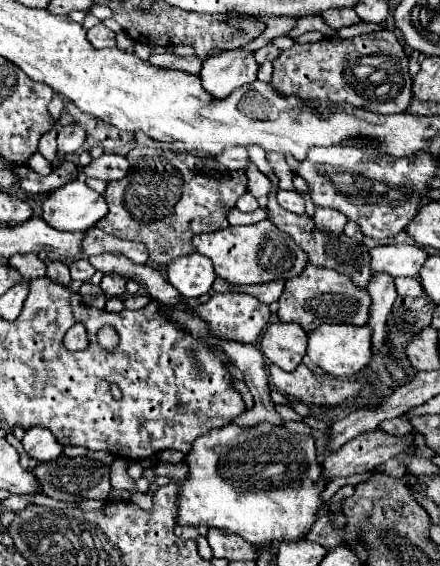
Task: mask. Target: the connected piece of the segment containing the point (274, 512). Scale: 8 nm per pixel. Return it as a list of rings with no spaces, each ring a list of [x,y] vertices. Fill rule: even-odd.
[[[234,423],[214,429],[194,441],[192,451],[186,455],[190,477],[180,485],[178,517],[180,525],[206,525],[238,533],[250,545],[262,549],[274,543],[296,543],[310,531],[314,513],[322,505],[322,491],[326,479],[318,463],[312,435],[292,433],[286,427],[260,423],[256,427],[238,427]]]

